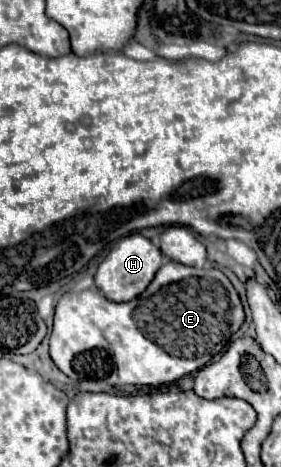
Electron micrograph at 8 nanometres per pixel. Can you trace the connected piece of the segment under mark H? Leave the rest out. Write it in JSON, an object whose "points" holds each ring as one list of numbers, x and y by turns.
{"points":[[133,233,133,235,127,235,117,241,117,245,111,249,111,253,105,257,105,261,99,265,99,269,95,273,95,283,97,283,99,291,105,297,109,297,111,301,117,301,117,303,131,301,133,297,137,297,145,291,145,287,155,277,161,263,163,263,163,253,159,251,159,247,155,247,147,237]]}

